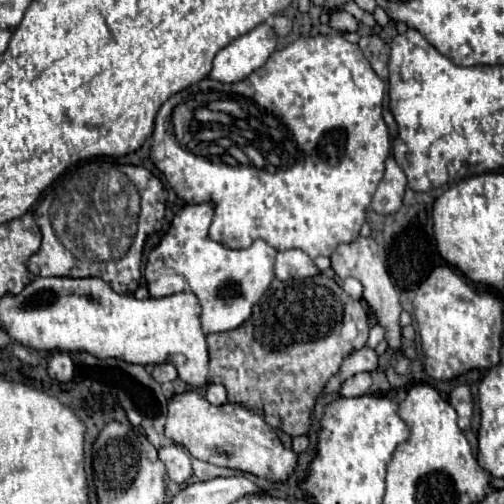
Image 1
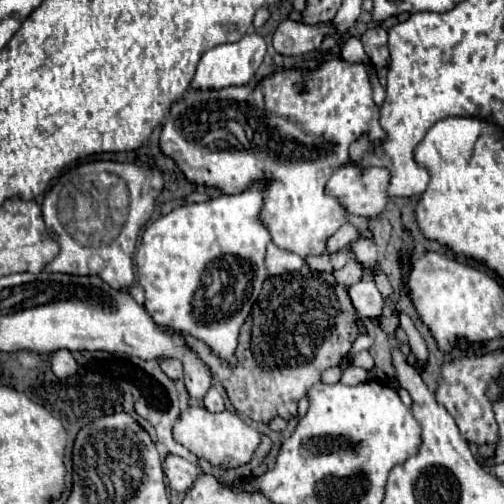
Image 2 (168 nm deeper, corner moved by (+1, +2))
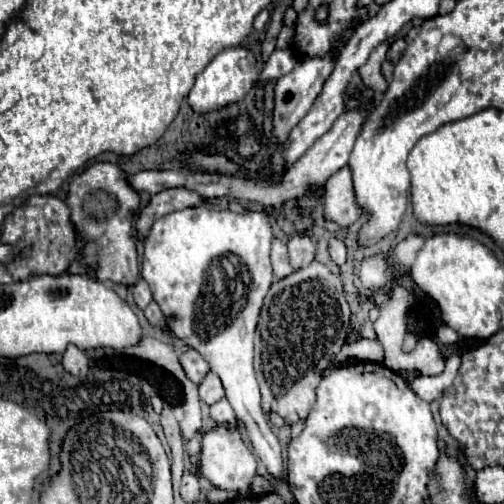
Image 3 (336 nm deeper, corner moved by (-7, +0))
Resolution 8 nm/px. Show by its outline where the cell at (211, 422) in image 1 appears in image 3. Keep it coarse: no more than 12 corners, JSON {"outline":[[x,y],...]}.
{"outline":[[240,429],[204,433],[200,469],[244,499],[256,457]]}

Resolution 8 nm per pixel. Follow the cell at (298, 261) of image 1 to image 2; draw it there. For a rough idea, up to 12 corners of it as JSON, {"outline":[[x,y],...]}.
{"outline":[[274,243],[266,251],[270,275],[298,271],[304,259]]}

